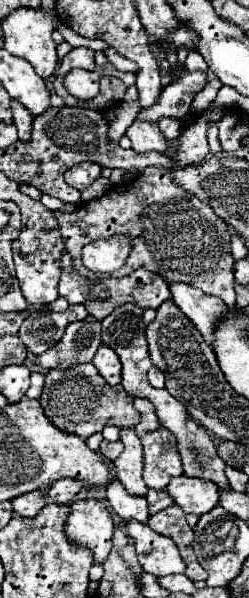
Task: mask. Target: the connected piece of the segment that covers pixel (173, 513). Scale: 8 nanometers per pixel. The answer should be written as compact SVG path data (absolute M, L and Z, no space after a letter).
M171 504L169 508L163 508L163 512L157 512L157 514L149 516L149 522L147 524L157 534L163 534L163 536L173 538L173 542L177 544L177 548L181 552L181 558L187 564L185 574L191 580L205 580L207 578L207 572L197 562L197 558L193 554L193 548L191 548L193 530L185 522L185 512L181 512L181 508L177 508L177 504Z

